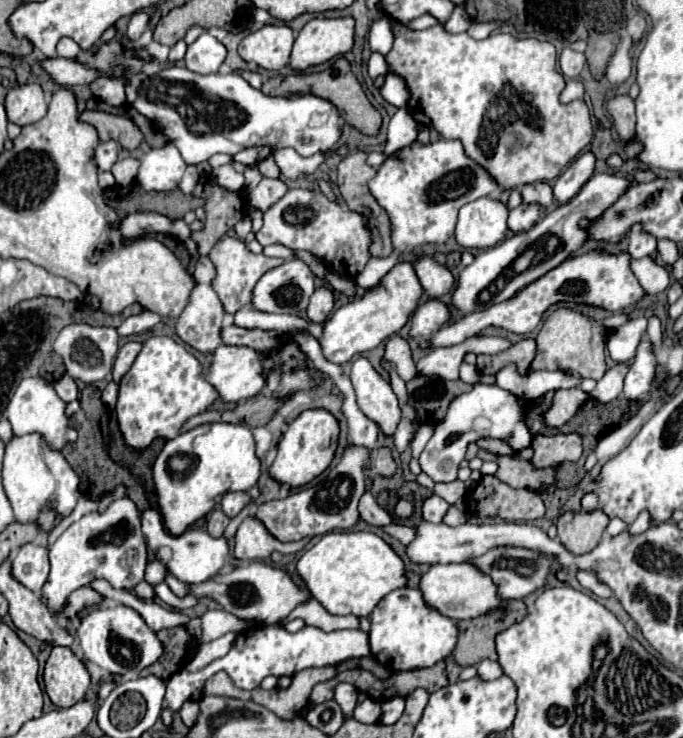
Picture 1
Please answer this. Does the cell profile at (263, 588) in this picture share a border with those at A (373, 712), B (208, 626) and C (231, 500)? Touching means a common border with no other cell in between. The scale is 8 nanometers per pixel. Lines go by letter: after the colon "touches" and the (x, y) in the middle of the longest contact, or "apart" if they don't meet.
A: apart
B: touches (231, 613)
C: apart

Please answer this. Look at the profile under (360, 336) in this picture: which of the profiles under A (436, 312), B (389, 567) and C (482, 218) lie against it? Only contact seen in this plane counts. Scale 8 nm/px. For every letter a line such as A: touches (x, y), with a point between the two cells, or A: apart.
A: touches (415, 309)
B: apart
C: apart

